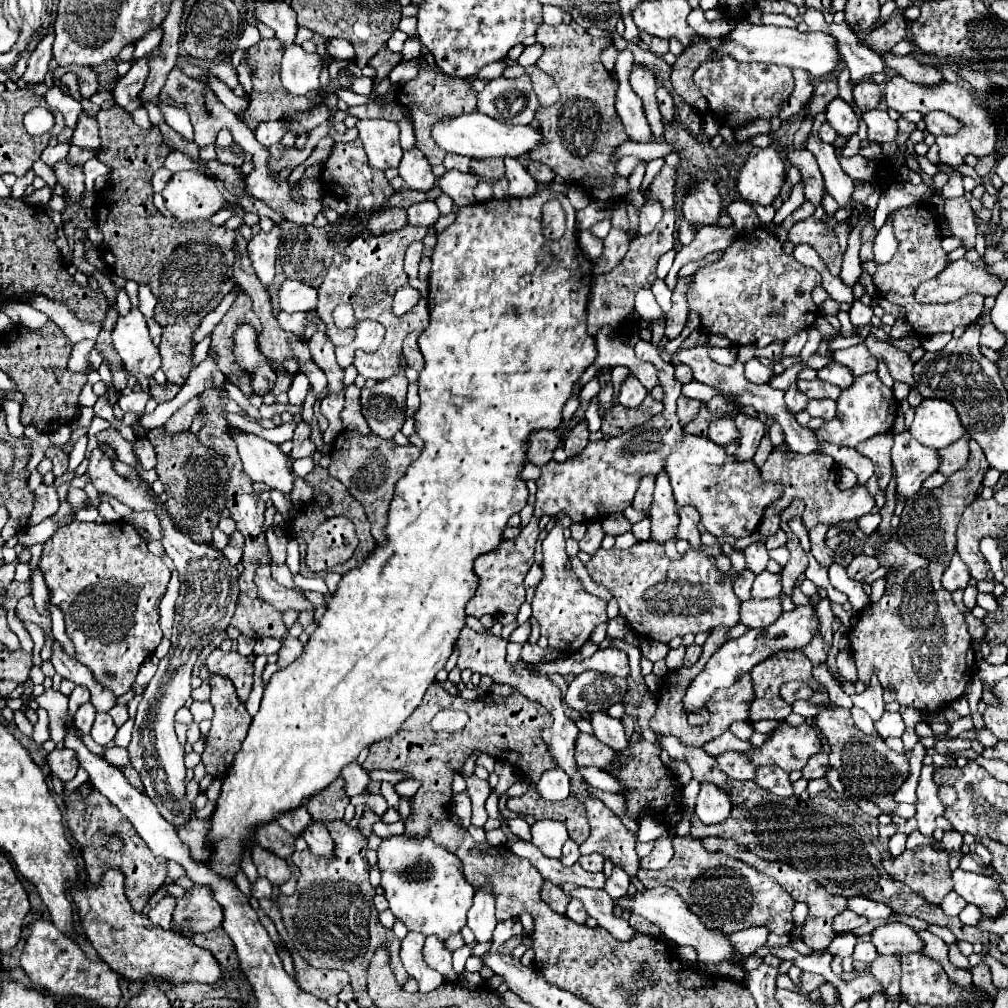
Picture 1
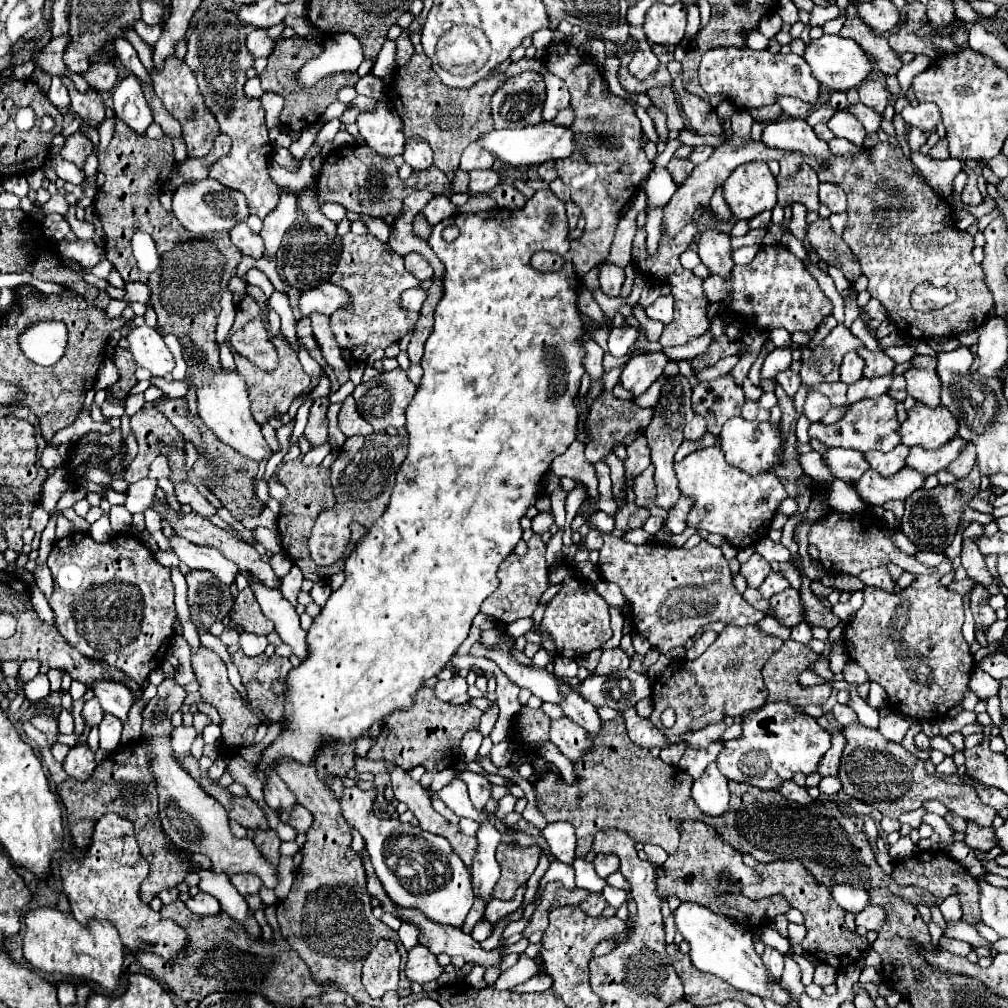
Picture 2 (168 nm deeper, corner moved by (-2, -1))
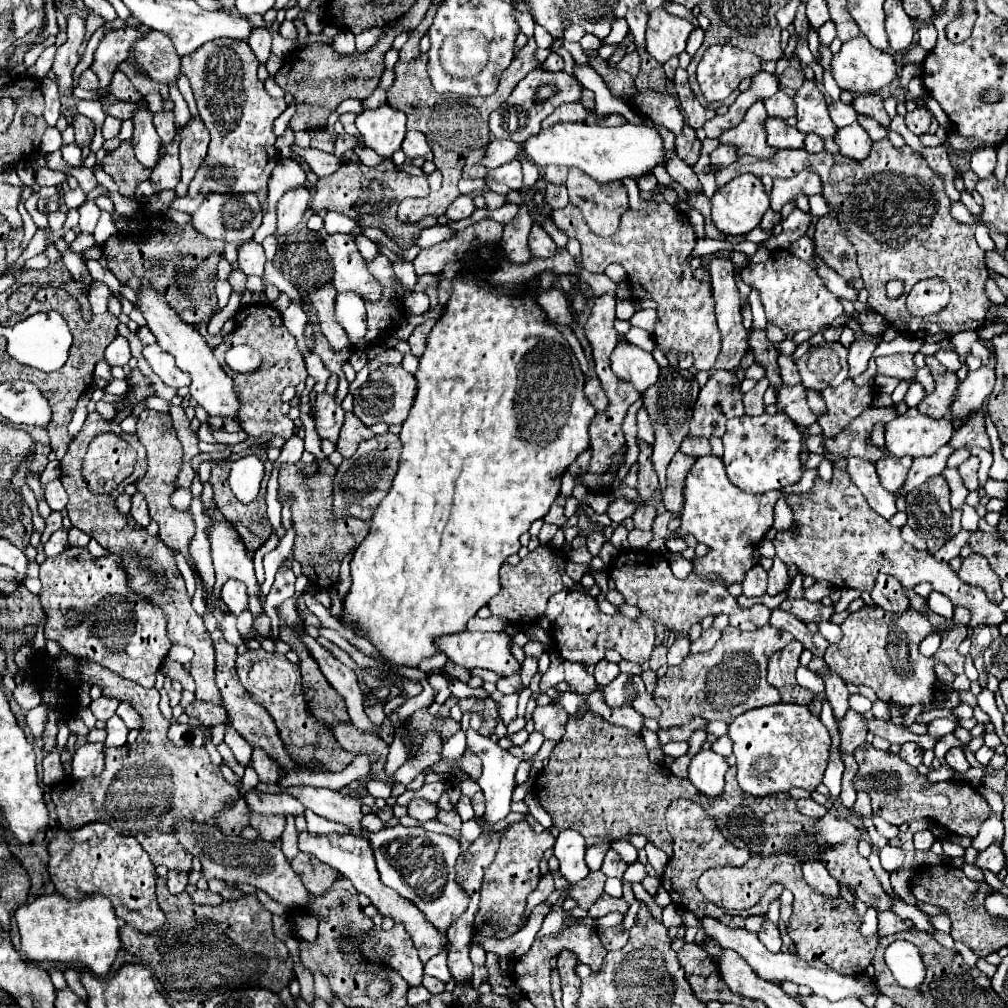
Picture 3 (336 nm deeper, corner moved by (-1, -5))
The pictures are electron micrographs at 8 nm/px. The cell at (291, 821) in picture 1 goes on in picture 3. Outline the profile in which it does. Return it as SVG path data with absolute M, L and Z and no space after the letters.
M254 749L252 761L254 761L254 769L256 769L262 783L278 783L280 781L282 771L276 767L276 763L264 751Z

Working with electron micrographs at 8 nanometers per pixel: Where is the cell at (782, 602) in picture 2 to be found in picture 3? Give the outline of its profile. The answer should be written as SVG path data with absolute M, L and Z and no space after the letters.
M786 599L780 607L788 613L794 613L804 623L828 621L830 615L834 613L834 607L826 607L822 603L810 603L806 599Z

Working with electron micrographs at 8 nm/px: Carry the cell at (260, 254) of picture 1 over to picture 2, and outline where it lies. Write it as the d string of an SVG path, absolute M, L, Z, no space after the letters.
M281 193L277 207L271 211L271 215L267 215L263 219L265 227L261 231L261 237L265 241L265 255L267 257L273 257L277 253L283 235L297 219L297 211L299 211L297 197L293 193Z

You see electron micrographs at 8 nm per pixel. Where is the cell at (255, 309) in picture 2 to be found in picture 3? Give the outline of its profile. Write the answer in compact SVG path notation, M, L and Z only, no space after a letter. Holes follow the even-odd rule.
M244 305L244 311L240 311L236 315L236 327L232 333L224 335L224 341L214 349L220 365L226 369L226 373L234 379L236 389L240 393L240 401L242 401L242 411L240 411L240 425L244 427L244 431L248 435L254 437L262 437L266 439L266 435L278 435L284 439L292 437L292 429L294 429L294 421L282 413L282 391L288 385L300 385L302 381L306 381L308 373L306 373L306 365L304 359L300 355L300 351L296 349L296 341L294 337L288 333L288 329L282 323L282 317L276 309L272 309L270 305ZM232 343L246 343L252 349L260 351L262 355L262 365L258 367L258 371L252 373L236 373L228 367L225 362L225 354Z

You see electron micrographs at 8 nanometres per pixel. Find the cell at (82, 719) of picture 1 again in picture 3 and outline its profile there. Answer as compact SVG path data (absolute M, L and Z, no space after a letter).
M100 697L100 699L96 699L96 701L92 701L92 703L90 703L90 711L94 713L94 717L96 717L96 719L100 719L100 721L108 721L108 719L116 713L118 703L120 703L120 701Z

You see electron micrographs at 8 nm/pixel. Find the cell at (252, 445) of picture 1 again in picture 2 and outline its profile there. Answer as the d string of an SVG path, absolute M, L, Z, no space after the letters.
M179 337L179 345L183 349L183 359L187 363L187 377L191 377L191 383L197 393L197 405L199 405L199 417L203 423L227 445L231 445L235 451L241 455L261 463L267 455L271 455L271 447L263 439L261 427L255 423L249 407L249 397L247 397L247 385L245 379L237 371L227 371L227 369L213 369L207 363L199 359L197 345L189 337Z

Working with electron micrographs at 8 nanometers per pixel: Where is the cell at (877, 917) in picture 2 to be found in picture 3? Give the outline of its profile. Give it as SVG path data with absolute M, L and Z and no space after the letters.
M878 911L878 935L892 935L908 929L908 921L900 919L892 911Z

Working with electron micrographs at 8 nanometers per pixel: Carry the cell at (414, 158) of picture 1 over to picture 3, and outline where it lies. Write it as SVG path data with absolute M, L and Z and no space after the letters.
M408 131L406 133L406 139L402 143L402 151L408 159L422 157L426 161L432 161L432 149L430 149L430 145L426 143L426 139L420 131Z

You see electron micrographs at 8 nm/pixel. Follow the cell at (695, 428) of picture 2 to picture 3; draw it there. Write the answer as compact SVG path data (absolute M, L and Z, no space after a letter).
M686 437L682 441L680 451L686 453L686 455L692 455L692 457L702 457L702 455L710 455L712 453L710 443L708 443L706 437Z

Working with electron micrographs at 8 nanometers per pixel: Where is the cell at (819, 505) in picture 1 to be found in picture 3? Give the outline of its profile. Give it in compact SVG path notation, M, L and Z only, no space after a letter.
M946 445L946 447L942 447L940 451L936 451L936 453L930 455L930 457L918 457L918 459L914 459L914 463L912 463L912 467L910 467L910 471L908 471L908 477L906 477L906 481L904 481L904 485L902 485L902 491L898 491L898 493L894 493L894 495L896 495L896 497L906 497L912 489L920 487L920 485L926 483L930 477L940 475L940 473L944 471L946 459L948 459L948 455L950 455L952 451L954 451L954 449Z

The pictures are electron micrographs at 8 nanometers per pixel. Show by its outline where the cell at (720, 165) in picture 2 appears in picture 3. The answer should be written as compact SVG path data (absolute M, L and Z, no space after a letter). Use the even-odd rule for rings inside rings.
M888 139L876 141L870 155L862 161L846 155L832 155L828 151L808 153L806 149L784 149L776 151L772 159L758 159L752 155L740 157L726 169L716 171L716 185L722 187L742 173L754 173L758 177L790 177L798 173L798 169L814 171L822 179L824 197L834 201L830 205L836 211L838 223L858 253L862 281L870 293L868 307L880 313L886 323L902 333L924 329L930 335L944 331L952 335L958 331L978 331L984 325L986 311L992 305L986 295L990 275L984 263L984 251L974 239L974 229L952 219L952 201L944 191L944 183L930 171L920 155L912 153L908 145L896 149ZM932 277L950 285L950 303L940 315L916 319L906 311L906 295L916 281ZM892 279L904 283L904 293L898 299L886 295L886 283Z

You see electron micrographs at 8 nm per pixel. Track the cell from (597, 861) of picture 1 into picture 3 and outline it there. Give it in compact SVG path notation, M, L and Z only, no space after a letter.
M610 849L608 853L606 853L606 857L604 857L604 863L602 863L602 873L606 875L606 877L622 877L624 875L624 871L626 871L626 863L620 859L620 855L614 851L614 849Z

